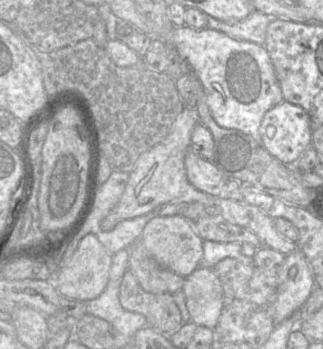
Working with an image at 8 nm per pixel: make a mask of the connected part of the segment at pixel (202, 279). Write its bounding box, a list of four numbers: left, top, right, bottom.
[182,267,224,329]

